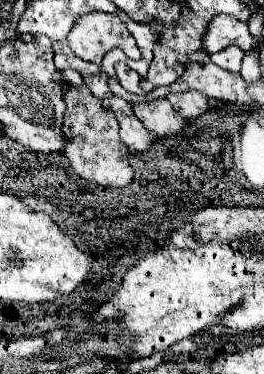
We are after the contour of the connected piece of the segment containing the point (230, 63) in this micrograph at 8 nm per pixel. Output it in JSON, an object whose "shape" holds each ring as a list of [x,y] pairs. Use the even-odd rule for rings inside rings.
{"shape":[[[228,46],[228,50],[220,50],[220,52],[212,54],[210,58],[220,68],[226,68],[230,72],[240,72],[242,58],[244,58],[244,50],[240,50],[238,46]]]}

